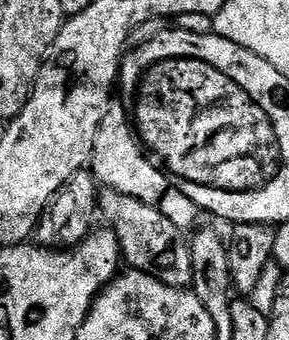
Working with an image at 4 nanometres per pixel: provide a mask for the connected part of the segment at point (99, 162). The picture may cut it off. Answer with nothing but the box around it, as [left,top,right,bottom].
[89,103,201,231]

